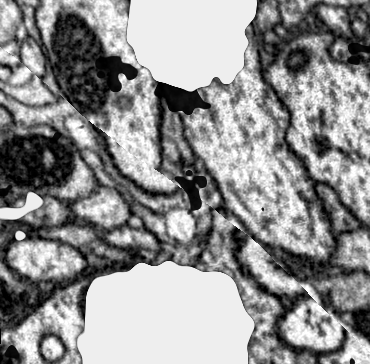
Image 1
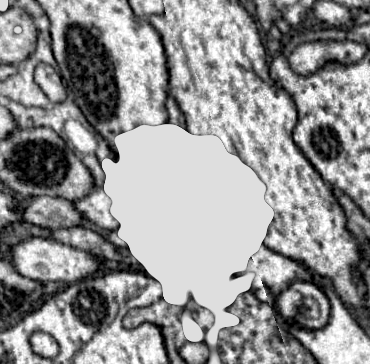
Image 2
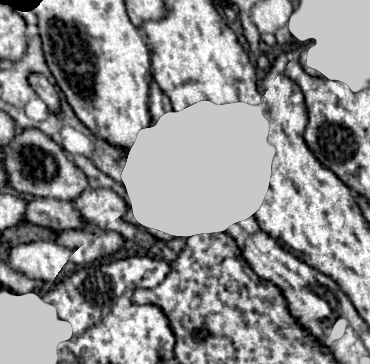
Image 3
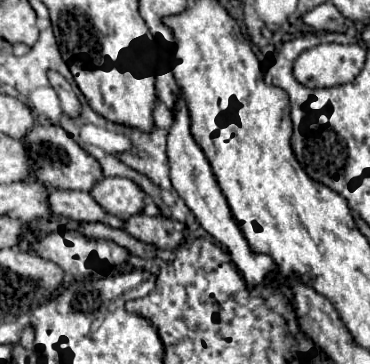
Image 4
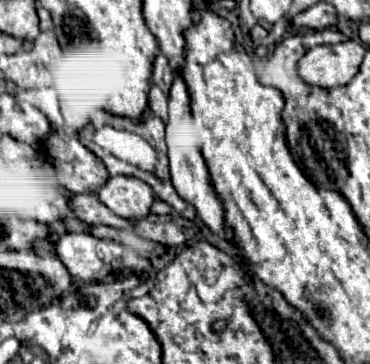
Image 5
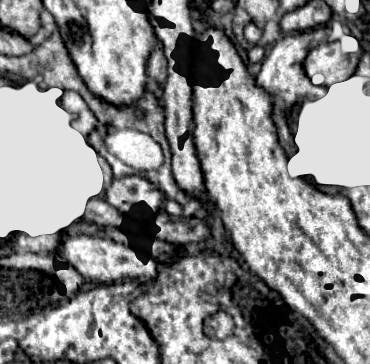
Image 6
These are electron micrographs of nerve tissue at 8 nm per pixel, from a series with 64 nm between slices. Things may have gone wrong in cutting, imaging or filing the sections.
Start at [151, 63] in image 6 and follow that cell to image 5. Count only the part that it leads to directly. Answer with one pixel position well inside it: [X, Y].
[162, 74]

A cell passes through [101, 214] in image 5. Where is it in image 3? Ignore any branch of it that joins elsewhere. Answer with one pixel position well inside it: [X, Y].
[59, 215]

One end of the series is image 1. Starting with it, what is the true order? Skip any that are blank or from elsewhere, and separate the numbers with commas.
1, 2, 3, 4, 5, 6

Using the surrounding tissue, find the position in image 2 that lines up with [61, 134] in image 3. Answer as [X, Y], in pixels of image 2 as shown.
[74, 134]

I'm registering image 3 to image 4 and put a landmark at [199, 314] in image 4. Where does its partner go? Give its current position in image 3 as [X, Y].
[209, 304]

